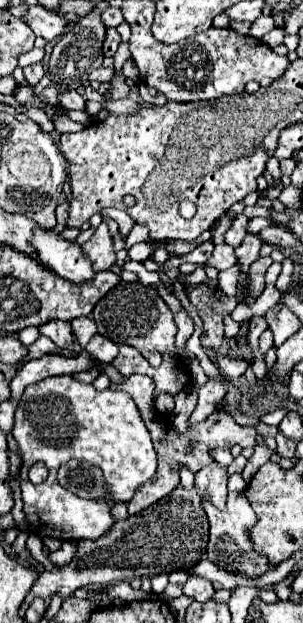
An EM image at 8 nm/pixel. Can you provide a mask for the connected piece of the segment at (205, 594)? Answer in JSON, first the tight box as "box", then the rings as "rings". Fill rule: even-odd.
{"box":[183,576,213,602],"rings":[[[189,576],[187,584],[183,586],[183,594],[193,596],[197,602],[207,602],[213,596],[213,582],[201,576]]]}

